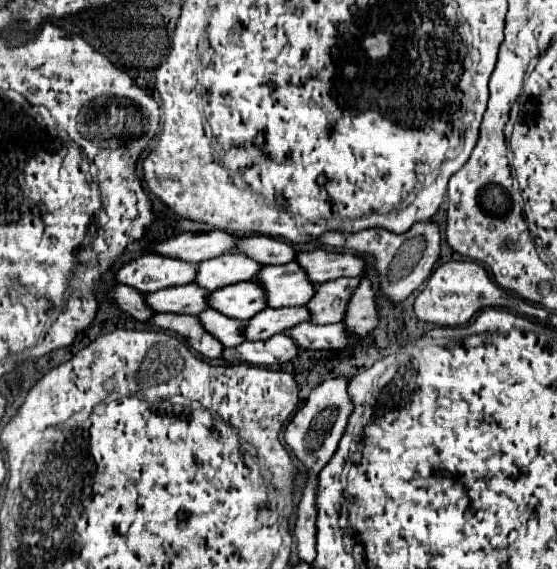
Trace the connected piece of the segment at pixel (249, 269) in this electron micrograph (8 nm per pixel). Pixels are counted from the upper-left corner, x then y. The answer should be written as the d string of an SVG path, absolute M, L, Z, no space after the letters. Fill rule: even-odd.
M224 253L198 263L194 283L206 291L220 289L222 285L232 285L234 281L250 281L260 267L262 265L256 261L242 257L242 253Z

